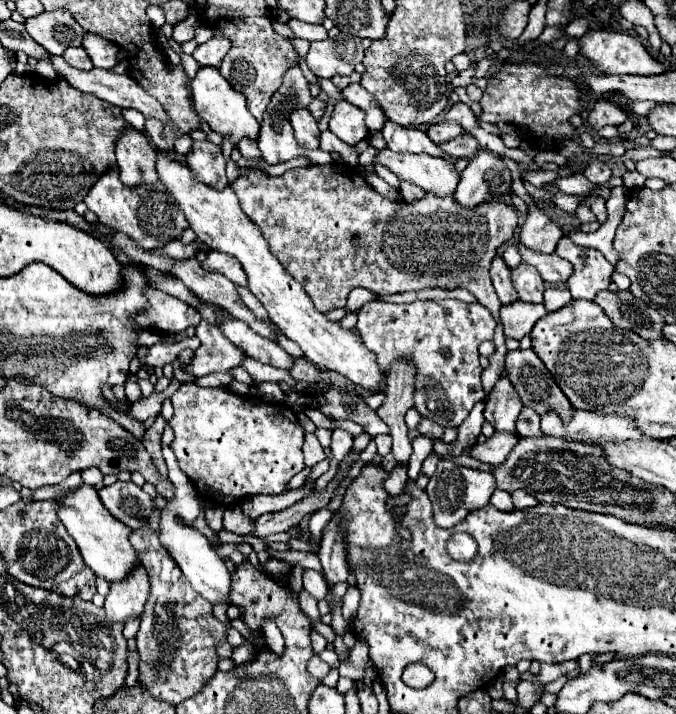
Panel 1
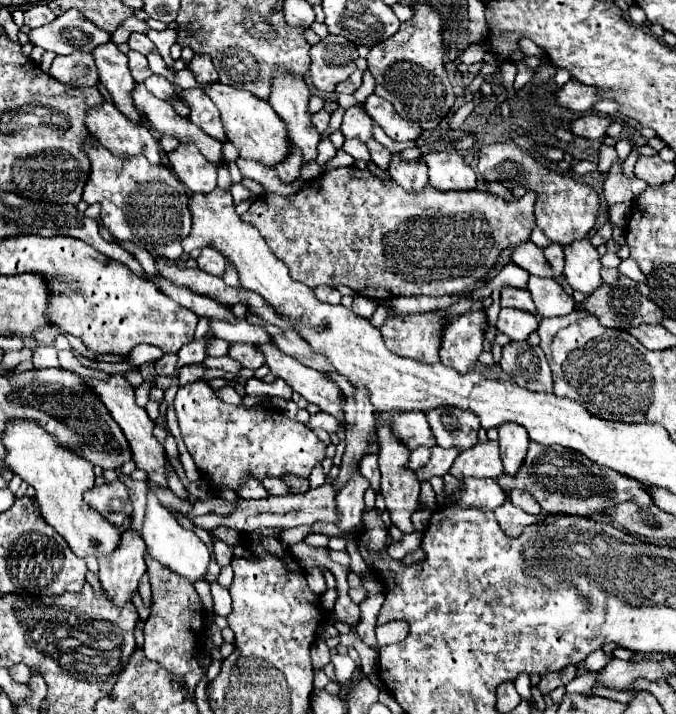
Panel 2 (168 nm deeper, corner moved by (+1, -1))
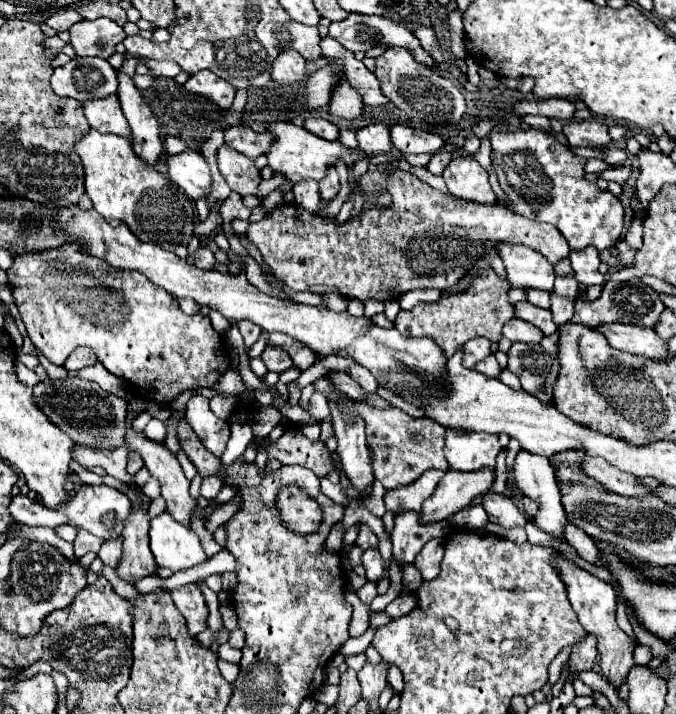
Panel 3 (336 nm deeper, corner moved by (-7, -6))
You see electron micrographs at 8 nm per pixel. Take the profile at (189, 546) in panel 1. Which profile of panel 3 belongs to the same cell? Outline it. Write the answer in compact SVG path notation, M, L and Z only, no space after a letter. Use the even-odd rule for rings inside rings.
M169 512L151 518L149 538L151 552L159 568L179 572L207 560L197 534L179 524Z

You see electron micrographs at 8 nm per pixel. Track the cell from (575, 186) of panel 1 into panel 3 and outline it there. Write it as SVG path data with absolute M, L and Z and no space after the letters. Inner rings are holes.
M395 170L393 176L367 172L361 186L367 200L377 198L387 188L393 198L391 208L377 210L373 206L355 220L337 224L296 204L283 203L261 222L249 224L247 238L261 250L273 274L291 290L329 286L347 300L385 302L417 288L443 288L445 292L483 256L483 242L531 246L553 266L569 258L571 252L563 234L551 224L523 218L501 204L485 206L459 200L403 170Z

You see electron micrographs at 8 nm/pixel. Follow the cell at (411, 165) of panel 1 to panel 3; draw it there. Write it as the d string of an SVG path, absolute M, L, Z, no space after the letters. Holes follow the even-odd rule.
M453 158L451 166L443 172L443 180L449 192L457 198L479 204L497 204L497 196L489 184L489 174L475 158Z

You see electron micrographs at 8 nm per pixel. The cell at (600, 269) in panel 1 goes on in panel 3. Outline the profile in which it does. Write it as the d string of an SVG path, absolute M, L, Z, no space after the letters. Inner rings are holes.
M585 246L583 250L571 250L569 258L579 282L587 286L603 284L603 274L599 272L599 264L601 264L599 250L595 250L595 246Z

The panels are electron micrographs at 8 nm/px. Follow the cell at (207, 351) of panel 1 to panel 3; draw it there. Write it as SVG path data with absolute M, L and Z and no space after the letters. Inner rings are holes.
M271 344L265 348L261 360L267 364L267 368L269 368L271 372L277 372L277 374L279 374L279 372L285 372L285 370L289 370L289 368L293 366L291 356L287 356L287 352L285 352L283 348L271 346Z

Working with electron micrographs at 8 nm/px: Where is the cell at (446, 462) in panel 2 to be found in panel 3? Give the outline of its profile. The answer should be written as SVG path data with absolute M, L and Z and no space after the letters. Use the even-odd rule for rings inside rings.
M427 470L427 474L423 474L423 478L419 478L415 484L389 490L383 498L387 512L391 512L393 516L403 512L419 512L421 502L433 494L443 474L443 470Z

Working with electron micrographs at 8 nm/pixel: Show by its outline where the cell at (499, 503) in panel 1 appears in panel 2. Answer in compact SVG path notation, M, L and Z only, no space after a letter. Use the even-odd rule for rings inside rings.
M509 499L505 501L505 505L499 505L499 509L495 509L495 517L497 517L501 529L509 537L517 537L517 535L521 535L525 525L531 525L531 523L537 523L537 521L545 519L543 513L541 515L527 515L523 509L515 507Z

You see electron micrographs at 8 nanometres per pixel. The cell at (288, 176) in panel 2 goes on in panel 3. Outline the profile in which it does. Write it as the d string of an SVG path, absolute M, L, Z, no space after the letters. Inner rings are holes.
M297 182L293 186L293 194L297 198L297 204L303 206L305 210L311 210L311 212L317 212L319 210L319 204L321 204L321 196L319 196L319 190L317 190L317 182Z

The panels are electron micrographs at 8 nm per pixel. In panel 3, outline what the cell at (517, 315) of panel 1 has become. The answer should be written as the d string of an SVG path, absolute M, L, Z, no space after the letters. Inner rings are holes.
M511 318L503 326L503 336L509 338L511 342L527 342L527 344L531 342L531 344L537 344L537 342L541 342L543 332L537 326L529 324L529 322L521 320L521 318Z

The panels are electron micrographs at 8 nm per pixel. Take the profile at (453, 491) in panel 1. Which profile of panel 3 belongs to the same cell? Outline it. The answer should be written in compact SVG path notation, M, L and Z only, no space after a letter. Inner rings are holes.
M485 494L483 498L483 508L489 516L491 524L499 524L503 528L511 528L511 526L525 526L527 524L527 516L513 504L513 500L509 500L503 494Z

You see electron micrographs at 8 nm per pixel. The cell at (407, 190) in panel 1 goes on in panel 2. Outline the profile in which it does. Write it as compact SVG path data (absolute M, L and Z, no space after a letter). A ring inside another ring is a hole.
M399 157L391 159L389 175L397 185L407 189L409 193L419 193L427 185L427 167L415 161L401 161Z

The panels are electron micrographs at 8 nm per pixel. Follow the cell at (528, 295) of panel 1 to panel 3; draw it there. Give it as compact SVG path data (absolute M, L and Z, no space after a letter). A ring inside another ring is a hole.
M551 292L551 312L553 312L553 322L557 326L561 326L573 318L573 308L575 308L575 304L569 298L561 298Z

